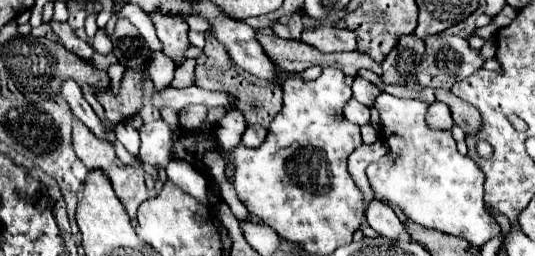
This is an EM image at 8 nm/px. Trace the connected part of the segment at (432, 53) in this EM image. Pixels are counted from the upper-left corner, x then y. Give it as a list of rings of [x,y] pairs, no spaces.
[[[430,35],[426,41],[426,53],[416,69],[418,85],[430,89],[450,89],[456,81],[476,73],[484,59],[480,51],[472,49],[462,37]]]

